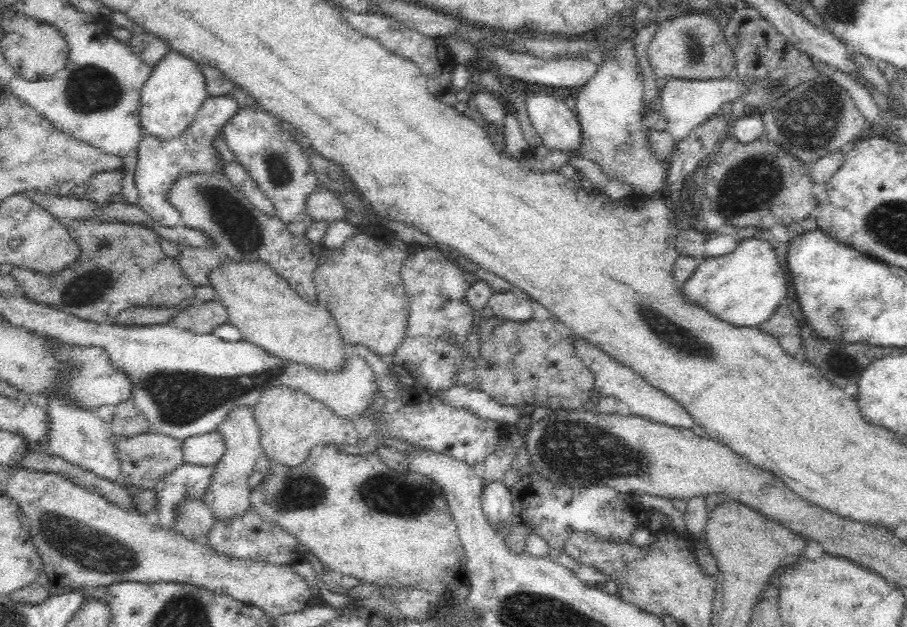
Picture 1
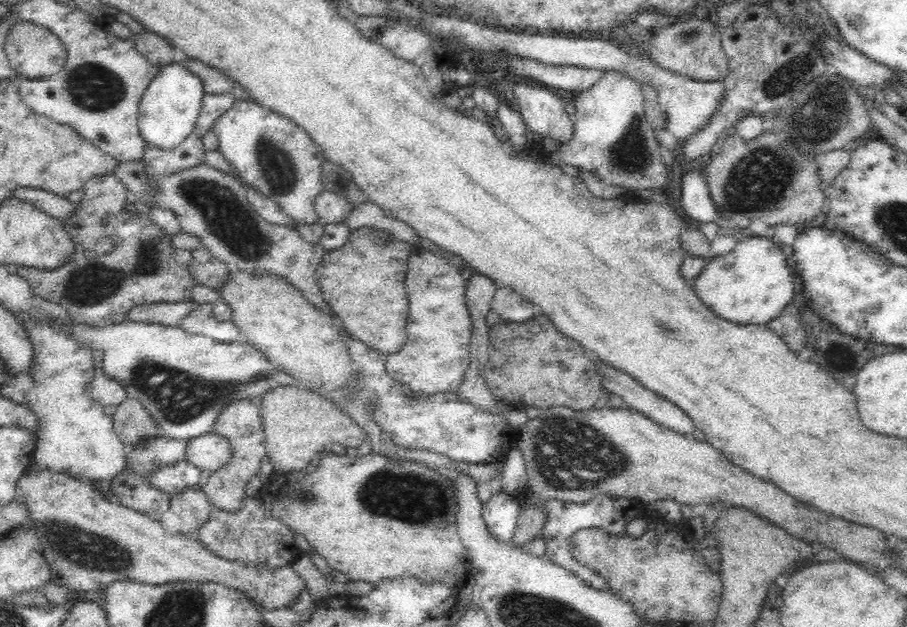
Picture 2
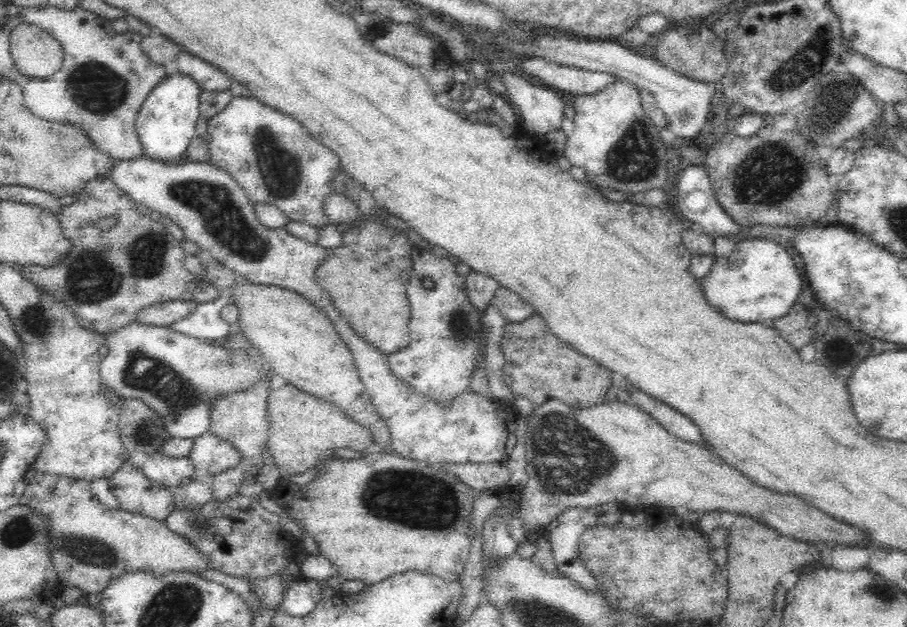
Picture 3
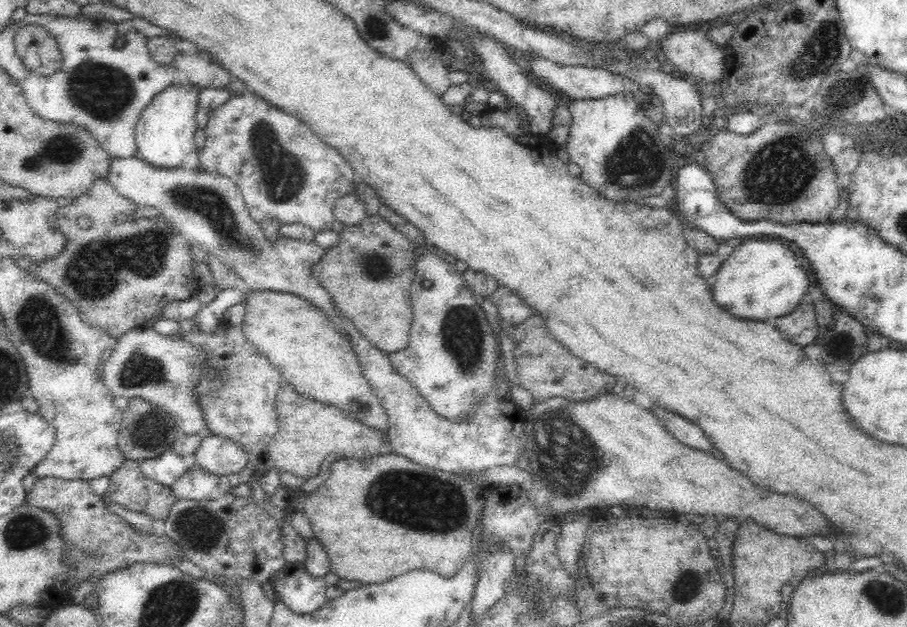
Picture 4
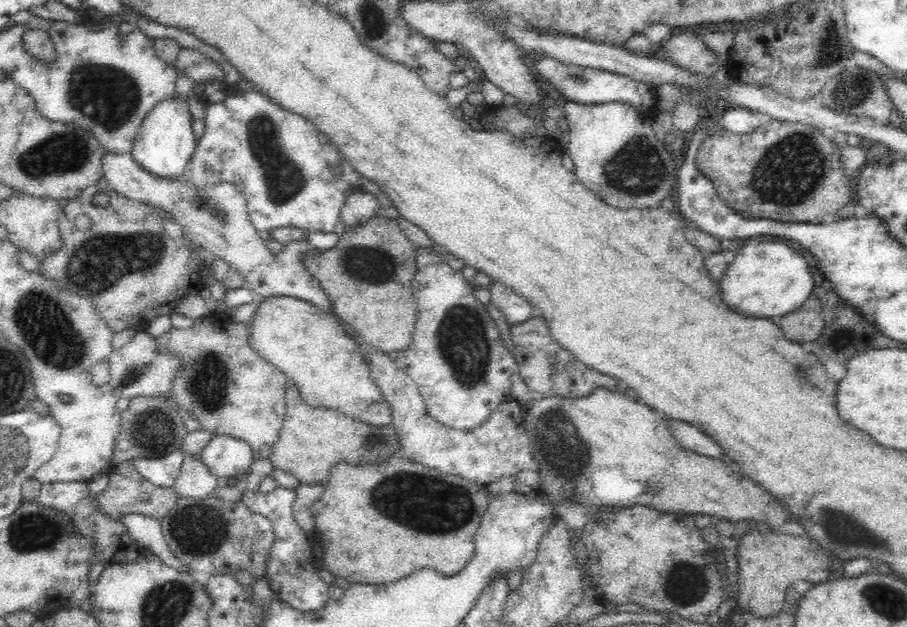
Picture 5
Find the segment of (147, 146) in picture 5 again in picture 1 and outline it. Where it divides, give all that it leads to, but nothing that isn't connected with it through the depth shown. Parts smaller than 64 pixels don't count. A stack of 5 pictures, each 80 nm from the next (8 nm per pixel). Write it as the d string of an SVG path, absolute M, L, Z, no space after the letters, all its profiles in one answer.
M174 50L153 65L152 72L141 90L141 129L144 135L162 140L179 137L190 126L202 103L209 96L206 79L200 73L197 63Z

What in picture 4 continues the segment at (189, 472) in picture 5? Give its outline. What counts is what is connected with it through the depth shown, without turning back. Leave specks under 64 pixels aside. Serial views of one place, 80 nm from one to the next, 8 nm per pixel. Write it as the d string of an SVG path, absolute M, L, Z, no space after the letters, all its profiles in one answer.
M195 465L181 478L178 478L171 489L178 499L186 498L197 501L209 498L210 492L218 487L218 480L218 475L210 474L204 471L204 468Z

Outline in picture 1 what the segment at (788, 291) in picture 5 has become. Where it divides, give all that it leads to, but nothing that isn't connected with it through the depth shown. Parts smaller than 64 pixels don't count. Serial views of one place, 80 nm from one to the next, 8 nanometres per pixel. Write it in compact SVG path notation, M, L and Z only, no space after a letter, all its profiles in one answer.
M748 237L728 254L706 257L682 286L686 300L694 300L710 314L734 326L756 327L768 320L788 294L788 276L780 267L774 247Z

